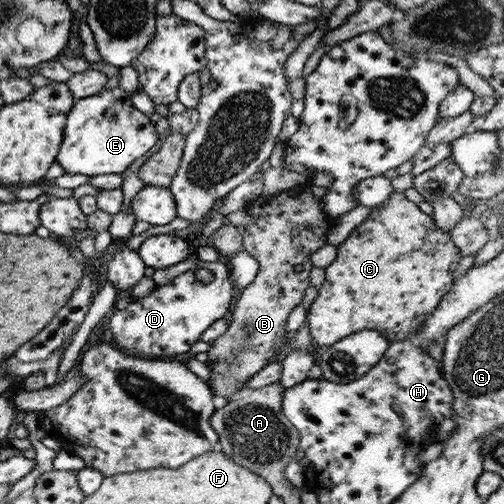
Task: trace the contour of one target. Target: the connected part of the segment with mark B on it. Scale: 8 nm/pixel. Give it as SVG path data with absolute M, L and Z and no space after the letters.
M308 184L273 196L261 194L246 204L245 212L254 222L241 229L243 250L259 261L258 274L238 298L226 332L211 343L207 352L210 362L206 364L212 371L208 385L212 387L214 396L220 394L224 398L236 396L236 391L242 385L246 386L250 377L260 372L269 362L279 358L282 346L291 336L285 328L288 315L302 302L304 292L311 286L310 270L315 266L312 265L310 256L320 247L328 245L328 232L335 223L335 218L324 211L322 197L315 196Z

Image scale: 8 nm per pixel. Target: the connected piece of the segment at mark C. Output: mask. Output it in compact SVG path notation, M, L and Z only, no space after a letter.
M398 191L392 192L392 194L388 196L388 200L384 200L382 205L374 207L368 220L360 224L358 228L355 228L354 232L351 232L350 236L348 236L348 240L346 240L344 244L338 246L336 260L334 260L328 268L325 268L326 281L320 286L317 297L310 305L308 312L306 312L306 321L308 321L310 334L314 344L317 346L318 350L320 350L324 347L332 346L334 343L337 343L338 340L342 340L345 336L364 329L378 331L391 342L409 340L409 338L414 335L414 331L426 323L428 315L434 313L434 309L438 307L440 301L442 301L442 297L450 291L450 288L455 282L455 272L456 268L458 268L458 262L462 260L462 257L460 248L458 248L456 243L452 241L450 233L440 229L440 227L436 225L432 216L424 214L414 202L408 200L404 193Z

